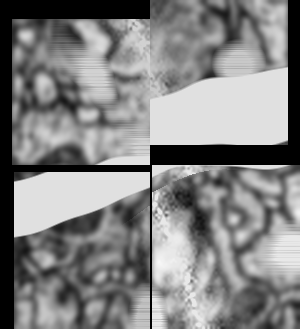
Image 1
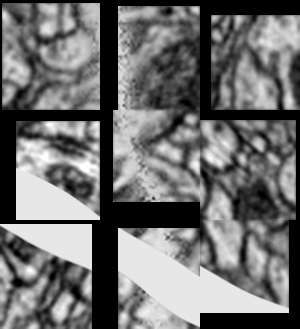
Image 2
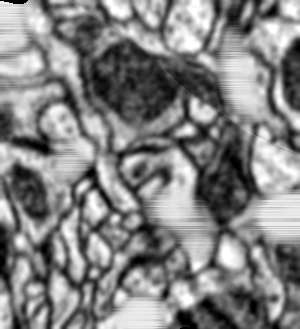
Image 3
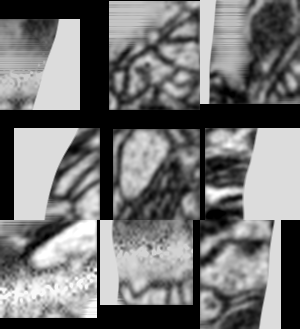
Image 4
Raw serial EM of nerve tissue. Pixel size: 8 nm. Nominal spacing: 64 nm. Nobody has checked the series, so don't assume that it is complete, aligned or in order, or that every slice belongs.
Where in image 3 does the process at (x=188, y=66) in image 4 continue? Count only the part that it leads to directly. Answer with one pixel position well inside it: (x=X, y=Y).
(x=55, y=249)

